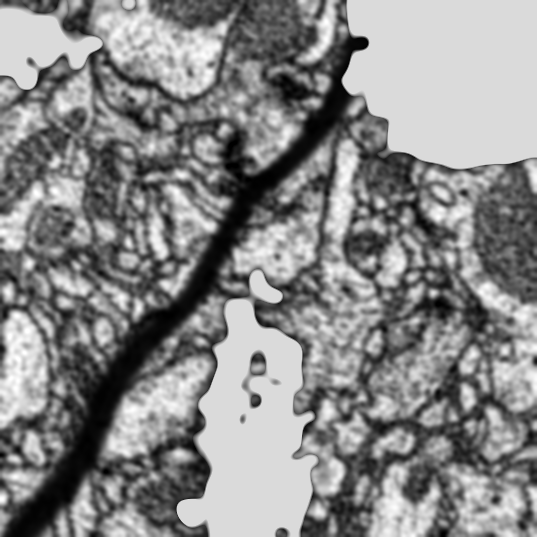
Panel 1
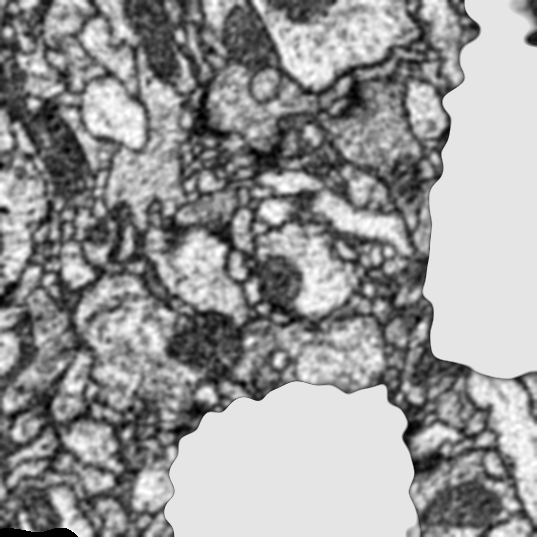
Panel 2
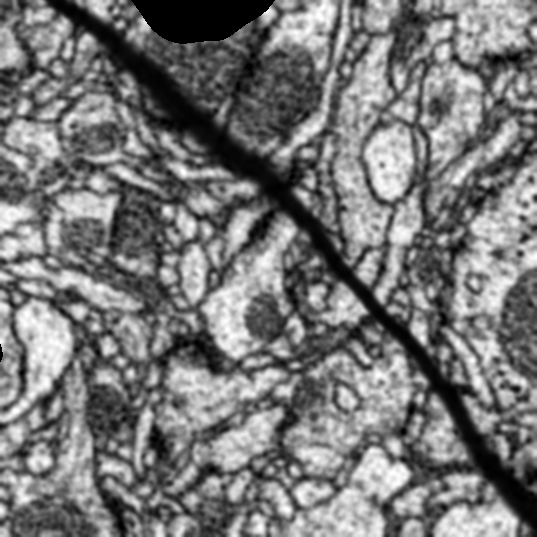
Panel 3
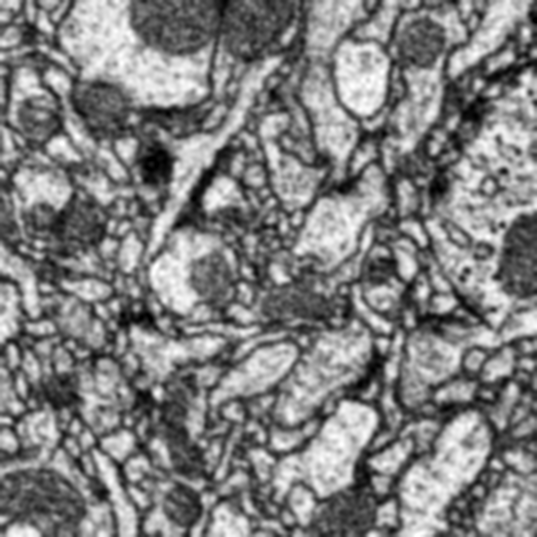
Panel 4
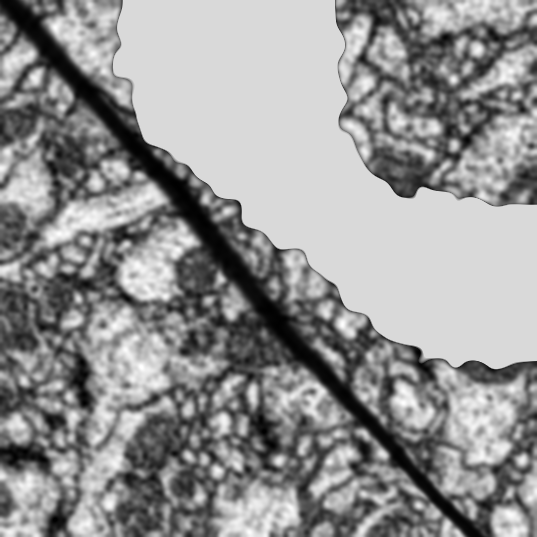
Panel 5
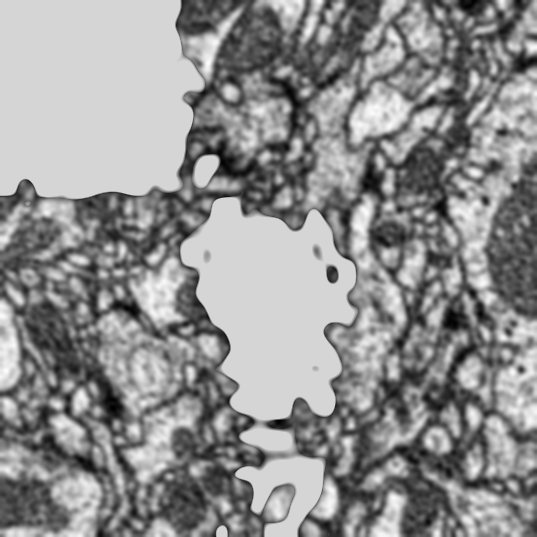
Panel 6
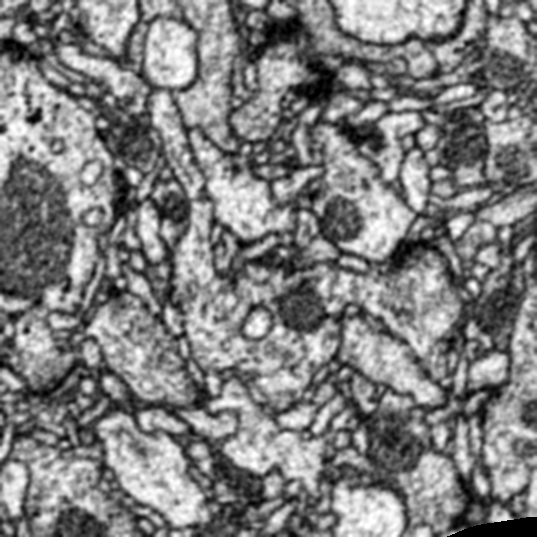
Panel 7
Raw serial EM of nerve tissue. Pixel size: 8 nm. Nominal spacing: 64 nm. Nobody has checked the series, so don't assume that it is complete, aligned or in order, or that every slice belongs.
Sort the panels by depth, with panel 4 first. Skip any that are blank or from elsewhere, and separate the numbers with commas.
4, 3, 7, 1, 6, 2, 5

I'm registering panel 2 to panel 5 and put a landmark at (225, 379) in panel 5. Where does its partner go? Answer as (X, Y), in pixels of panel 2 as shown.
(236, 380)

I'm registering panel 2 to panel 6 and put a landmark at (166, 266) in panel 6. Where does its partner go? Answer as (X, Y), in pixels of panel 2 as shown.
(324, 250)

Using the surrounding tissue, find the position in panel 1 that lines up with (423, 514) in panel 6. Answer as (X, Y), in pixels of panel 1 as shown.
(418, 492)

